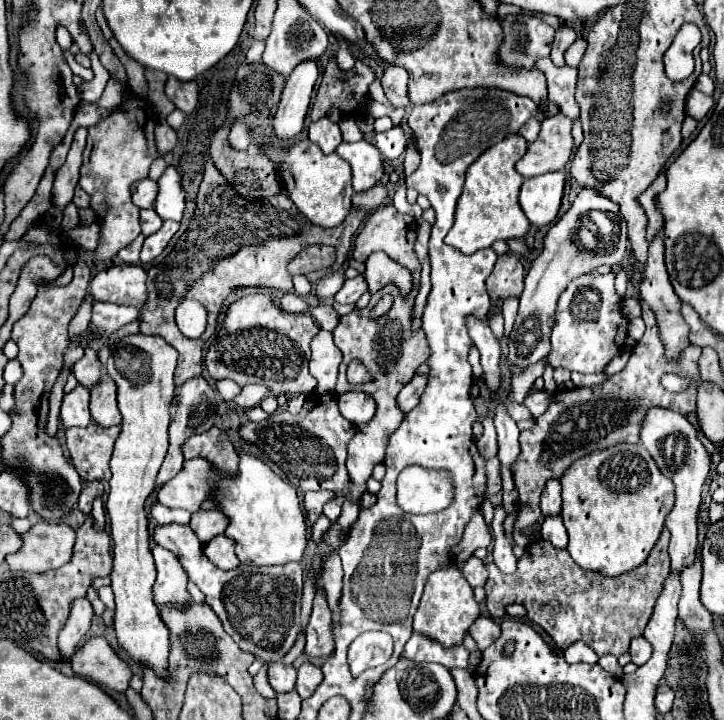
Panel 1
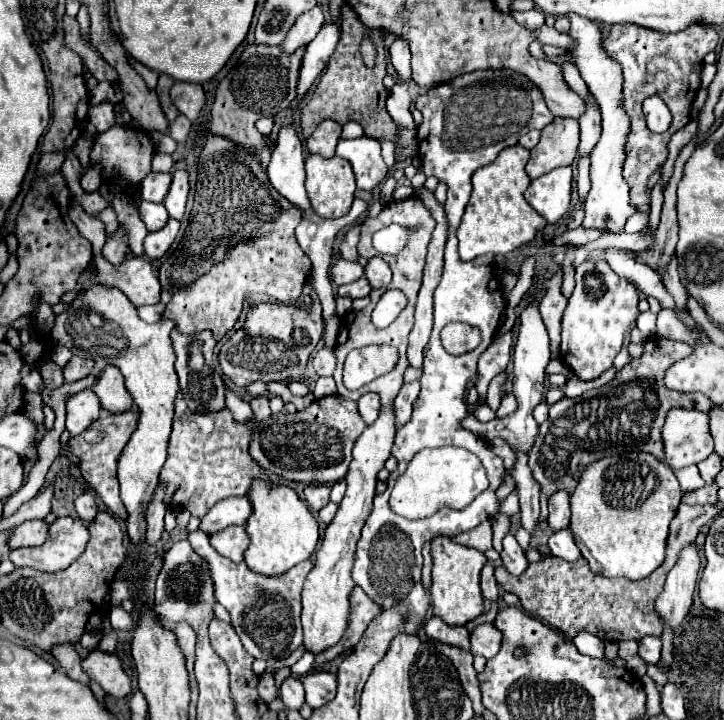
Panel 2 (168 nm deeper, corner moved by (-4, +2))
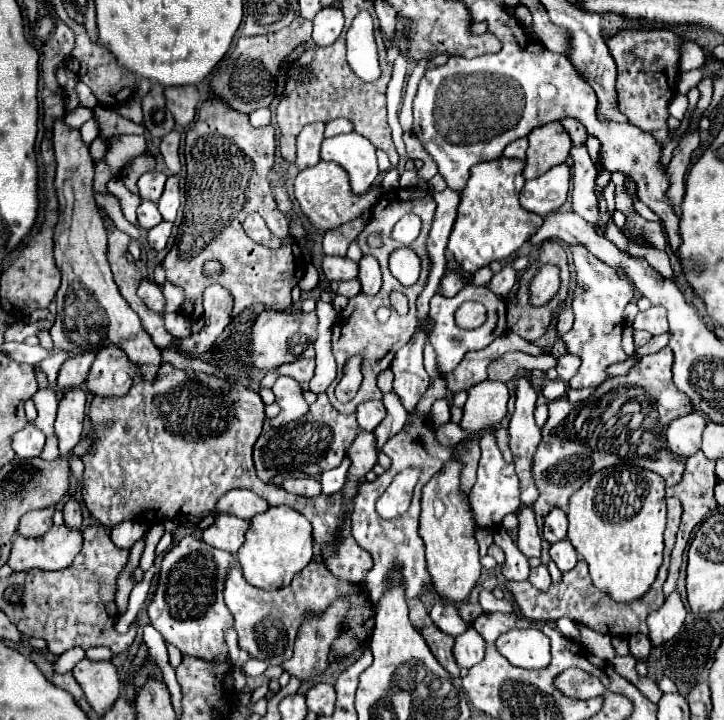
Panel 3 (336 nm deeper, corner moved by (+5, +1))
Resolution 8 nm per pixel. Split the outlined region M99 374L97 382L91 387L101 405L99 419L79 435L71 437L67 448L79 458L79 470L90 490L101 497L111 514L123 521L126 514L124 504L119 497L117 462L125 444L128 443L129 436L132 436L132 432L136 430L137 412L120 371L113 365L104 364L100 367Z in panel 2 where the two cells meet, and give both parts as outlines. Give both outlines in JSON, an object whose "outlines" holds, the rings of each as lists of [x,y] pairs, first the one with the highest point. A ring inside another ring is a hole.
{"outlines":[[[[104,364],[92,389],[98,396],[101,410],[117,415],[134,409],[133,399],[126,390],[123,375],[116,367]]],[[[135,409],[117,415],[100,410],[99,419],[79,435],[71,437],[67,447],[79,458],[79,470],[90,490],[101,497],[109,512],[116,515],[120,521],[125,520],[126,514],[124,504],[119,497],[117,462],[125,444],[128,443],[129,436],[132,436],[132,432],[136,430],[136,423]]]]}

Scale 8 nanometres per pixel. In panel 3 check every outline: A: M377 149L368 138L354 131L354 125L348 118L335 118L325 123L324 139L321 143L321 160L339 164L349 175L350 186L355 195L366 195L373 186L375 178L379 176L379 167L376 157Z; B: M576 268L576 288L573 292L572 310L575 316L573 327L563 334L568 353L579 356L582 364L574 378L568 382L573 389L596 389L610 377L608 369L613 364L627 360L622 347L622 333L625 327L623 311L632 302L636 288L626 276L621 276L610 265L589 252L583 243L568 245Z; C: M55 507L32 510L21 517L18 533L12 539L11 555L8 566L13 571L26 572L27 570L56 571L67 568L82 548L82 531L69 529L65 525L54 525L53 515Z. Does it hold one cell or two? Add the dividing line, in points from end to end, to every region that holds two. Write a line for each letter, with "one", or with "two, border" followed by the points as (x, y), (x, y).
A: two, border (353, 131), (338, 134), (324, 138)
B: one
C: two, border (53, 524), (47, 531), (37, 536), (17, 534)

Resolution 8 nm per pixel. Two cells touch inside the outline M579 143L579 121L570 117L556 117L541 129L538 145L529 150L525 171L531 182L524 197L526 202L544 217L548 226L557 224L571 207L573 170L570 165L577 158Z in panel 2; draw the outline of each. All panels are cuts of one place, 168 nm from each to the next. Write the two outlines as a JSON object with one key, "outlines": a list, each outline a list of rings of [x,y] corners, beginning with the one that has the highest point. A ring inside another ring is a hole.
{"outlines":[[[[556,117],[544,129],[538,145],[529,150],[525,171],[530,180],[541,177],[557,167],[570,166],[578,154],[579,121]]],[[[557,167],[531,180],[524,193],[526,202],[537,211],[548,226],[553,226],[568,212],[571,202],[572,168]]]]}

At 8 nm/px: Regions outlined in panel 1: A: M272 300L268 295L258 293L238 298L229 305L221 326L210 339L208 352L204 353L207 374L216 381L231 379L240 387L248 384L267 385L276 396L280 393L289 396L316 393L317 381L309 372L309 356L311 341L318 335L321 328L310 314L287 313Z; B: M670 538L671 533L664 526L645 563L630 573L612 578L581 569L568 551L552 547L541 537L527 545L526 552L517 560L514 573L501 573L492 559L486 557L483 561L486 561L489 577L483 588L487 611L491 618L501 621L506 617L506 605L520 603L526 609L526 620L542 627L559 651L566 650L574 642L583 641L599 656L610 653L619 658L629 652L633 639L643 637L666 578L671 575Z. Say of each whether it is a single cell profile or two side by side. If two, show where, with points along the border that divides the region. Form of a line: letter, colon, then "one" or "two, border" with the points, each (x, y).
A: one
B: one

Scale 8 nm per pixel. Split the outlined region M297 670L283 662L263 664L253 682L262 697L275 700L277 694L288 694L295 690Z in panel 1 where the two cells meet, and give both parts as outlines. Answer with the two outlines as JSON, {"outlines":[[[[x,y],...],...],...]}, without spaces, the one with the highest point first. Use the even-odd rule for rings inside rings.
{"outlines":[[[[283,662],[269,664],[268,682],[277,694],[288,694],[295,690],[297,670]]],[[[263,664],[257,675],[253,677],[253,682],[262,697],[268,700],[275,700],[277,693],[268,682],[268,670],[269,664]]]]}

